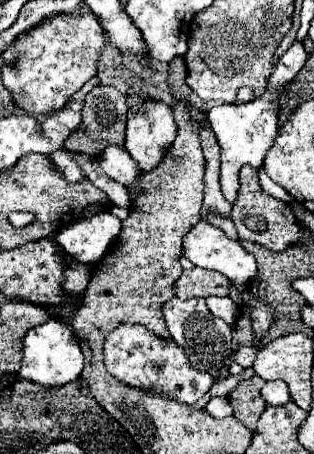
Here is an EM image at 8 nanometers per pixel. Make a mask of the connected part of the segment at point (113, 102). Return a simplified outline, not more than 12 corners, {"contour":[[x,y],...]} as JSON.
{"contour":[[97,83],[83,99],[67,151],[99,157],[123,145],[123,93]]}

